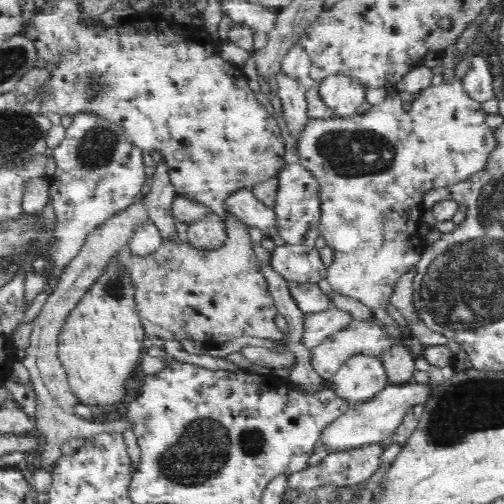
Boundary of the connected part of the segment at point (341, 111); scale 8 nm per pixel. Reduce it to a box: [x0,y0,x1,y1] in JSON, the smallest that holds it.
[319,75,365,119]

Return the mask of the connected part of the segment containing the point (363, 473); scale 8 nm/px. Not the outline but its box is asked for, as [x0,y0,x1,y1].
[288,443,384,490]

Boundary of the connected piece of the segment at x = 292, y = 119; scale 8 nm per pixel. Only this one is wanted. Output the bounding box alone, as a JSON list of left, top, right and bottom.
[274,71,310,149]

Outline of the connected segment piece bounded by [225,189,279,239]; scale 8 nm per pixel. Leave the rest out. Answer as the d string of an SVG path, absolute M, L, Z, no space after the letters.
M253 189L233 192L225 204L244 224L258 228L264 238L272 239L279 235L276 211L260 202Z

